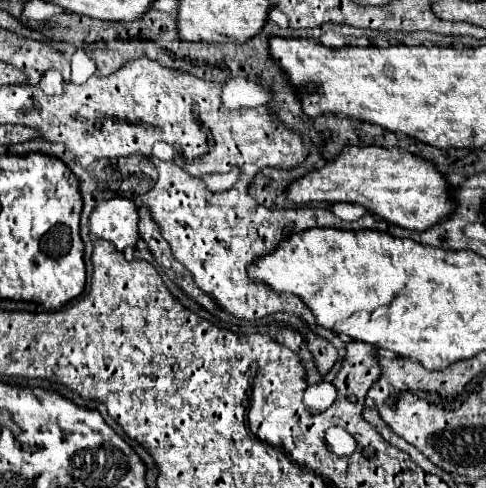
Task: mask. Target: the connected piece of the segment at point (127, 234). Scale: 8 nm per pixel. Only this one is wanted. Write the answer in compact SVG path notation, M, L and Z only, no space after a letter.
M122 195L98 203L90 215L90 233L112 241L118 251L136 245L140 239L136 203Z

